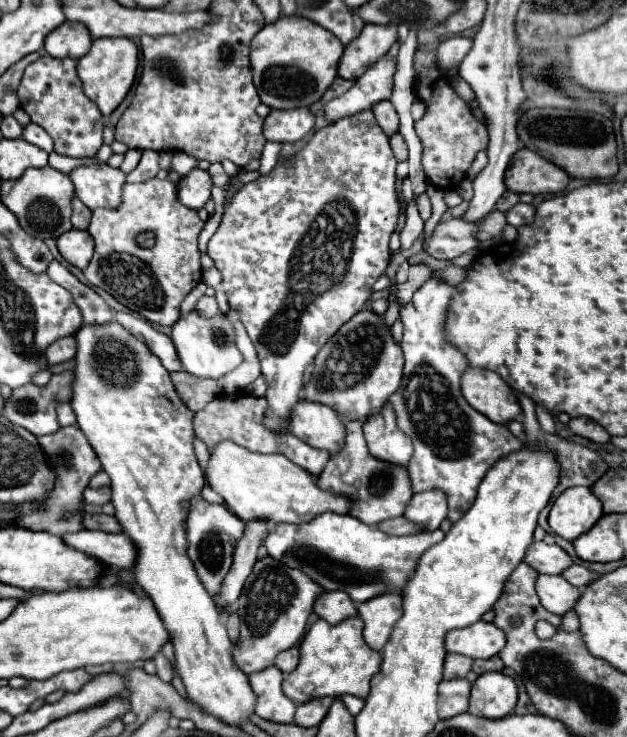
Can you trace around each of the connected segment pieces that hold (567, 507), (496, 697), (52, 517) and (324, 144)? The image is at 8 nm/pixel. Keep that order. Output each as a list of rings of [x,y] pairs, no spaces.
[[[575,486],[565,490],[553,502],[553,508],[549,512],[549,526],[557,536],[575,540],[577,536],[587,532],[601,516],[601,502],[591,492],[591,488]]]
[[[503,672],[481,674],[473,688],[469,700],[469,712],[479,718],[499,720],[509,716],[517,706],[517,686]]]
[[[77,424],[65,426],[65,428],[57,430],[55,434],[41,436],[39,446],[43,448],[43,454],[47,456],[51,470],[55,472],[55,484],[47,498],[11,506],[11,510],[15,512],[15,516],[11,520],[19,528],[27,528],[27,530],[35,530],[35,532],[47,530],[55,536],[79,532],[79,530],[83,530],[83,512],[85,512],[83,504],[81,504],[83,490],[87,488],[89,480],[101,470],[101,462],[99,462],[95,450],[91,448],[87,436],[83,434],[83,430]]]
[[[363,110],[359,114],[351,114],[341,118],[335,124],[329,124],[327,128],[317,130],[311,140],[305,144],[303,150],[295,152],[291,158],[281,160],[275,164],[275,168],[257,178],[255,182],[245,184],[233,198],[231,202],[225,206],[223,216],[221,216],[221,224],[217,228],[217,232],[211,236],[209,244],[207,244],[207,254],[213,258],[215,268],[221,272],[223,280],[221,280],[221,288],[227,294],[227,302],[231,312],[235,312],[235,316],[243,322],[253,346],[257,348],[257,356],[261,362],[261,372],[267,380],[267,426],[271,430],[283,430],[285,426],[289,426],[289,414],[295,406],[295,402],[301,398],[303,394],[303,370],[315,362],[317,352],[329,342],[329,338],[359,310],[365,308],[365,304],[371,300],[373,294],[373,284],[377,282],[377,278],[385,272],[387,264],[389,264],[389,236],[397,226],[397,218],[399,218],[399,202],[397,202],[397,194],[395,194],[395,166],[397,166],[397,158],[391,152],[389,146],[389,136],[379,128],[377,120],[373,118],[373,114],[369,110]]]

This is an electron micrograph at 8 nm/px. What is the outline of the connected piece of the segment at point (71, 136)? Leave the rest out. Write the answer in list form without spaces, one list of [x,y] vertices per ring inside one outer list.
[[[45,54],[25,68],[17,96],[21,108],[31,116],[31,122],[39,124],[53,138],[57,154],[91,158],[103,146],[103,114],[97,104],[83,94],[75,68],[77,58],[53,58]]]

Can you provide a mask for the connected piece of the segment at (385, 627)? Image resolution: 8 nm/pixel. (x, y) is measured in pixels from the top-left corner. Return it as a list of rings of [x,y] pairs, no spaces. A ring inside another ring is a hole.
[[[387,594],[387,598],[375,598],[375,602],[363,602],[363,606],[355,606],[357,616],[365,622],[363,638],[365,642],[381,652],[387,644],[397,620],[403,616],[403,598],[395,598],[395,594]]]

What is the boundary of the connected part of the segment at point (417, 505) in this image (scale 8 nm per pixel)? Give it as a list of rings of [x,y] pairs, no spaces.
[[[439,490],[417,492],[405,510],[405,516],[423,526],[423,530],[435,530],[447,516],[447,496]]]

